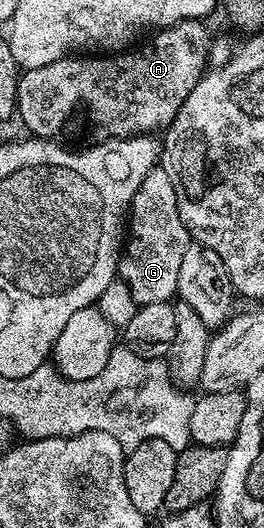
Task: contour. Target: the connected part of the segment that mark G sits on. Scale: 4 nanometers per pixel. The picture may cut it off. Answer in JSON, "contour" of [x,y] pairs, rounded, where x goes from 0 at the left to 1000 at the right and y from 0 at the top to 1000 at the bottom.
{"contour":[[[587,318],[561,326],[561,333],[545,333],[545,341],[530,348],[530,356],[515,356],[515,371],[492,383],[485,400],[485,441],[470,451],[470,472],[447,491],[443,525],[500,553],[511,574],[523,580],[545,576],[591,576],[595,572],[640,572],[670,559],[674,532],[682,530],[682,492],[697,492],[697,470],[720,464],[727,453],[720,443],[697,432],[697,417],[682,417],[682,394],[667,394],[667,356],[652,356],[652,339],[636,335],[636,326],[610,318]]]}

